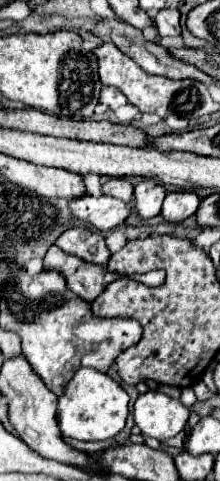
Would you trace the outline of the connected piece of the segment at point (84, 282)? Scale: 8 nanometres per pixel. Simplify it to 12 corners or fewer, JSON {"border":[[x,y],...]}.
{"border":[[49,248],[45,270],[93,302],[119,278],[105,266]]}

